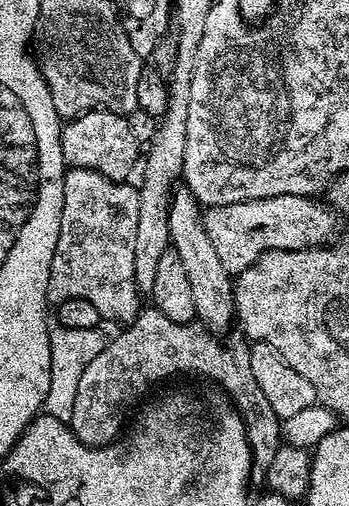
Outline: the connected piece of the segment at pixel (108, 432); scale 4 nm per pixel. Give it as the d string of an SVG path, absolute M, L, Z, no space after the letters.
M152 307L142 308L134 321L129 322L120 330L117 338L106 340L103 351L87 363L83 376L79 378L79 387L75 394L75 407L71 407L71 419L67 422L73 433L84 445L96 447L111 445L118 440L117 428L125 421L125 412L132 407L156 381L161 381L168 375L169 369L182 369L185 373L194 373L197 377L206 377L214 381L214 386L219 387L233 403L233 408L243 419L245 434L249 440L249 447L253 450L253 459L258 466L267 467L279 448L281 441L281 421L271 411L271 403L267 403L259 383L255 383L255 374L251 371L251 355L249 354L250 342L240 336L233 337L230 341L221 342L222 338L216 333L209 332L204 325L196 320L187 323L175 323L175 319L167 319L163 311Z

